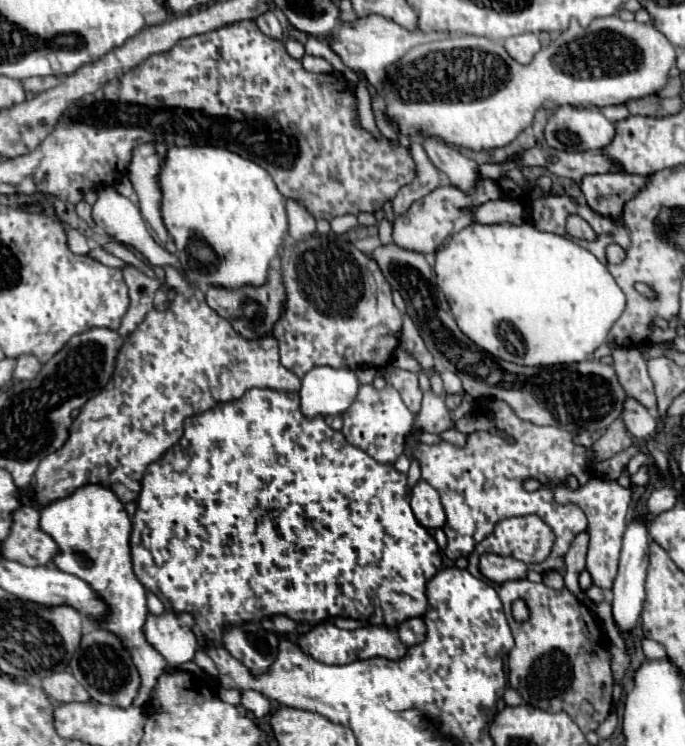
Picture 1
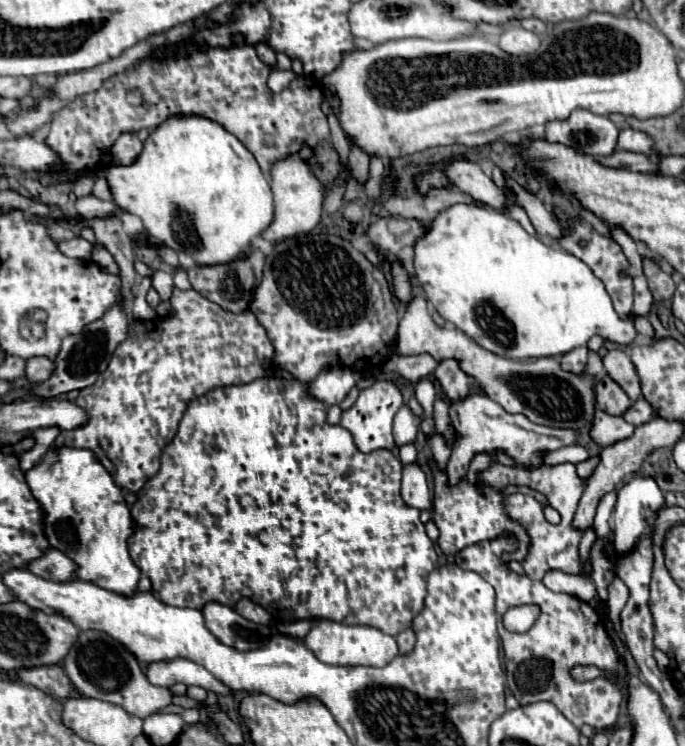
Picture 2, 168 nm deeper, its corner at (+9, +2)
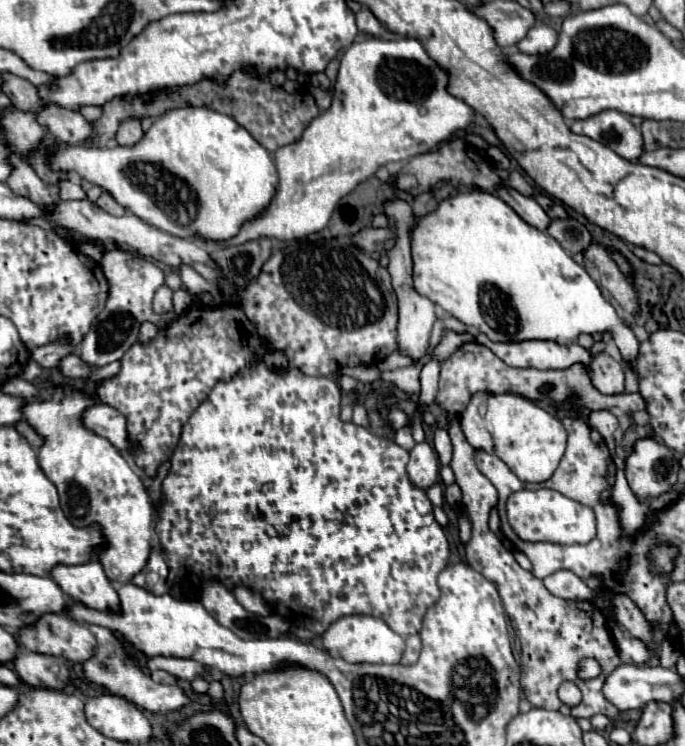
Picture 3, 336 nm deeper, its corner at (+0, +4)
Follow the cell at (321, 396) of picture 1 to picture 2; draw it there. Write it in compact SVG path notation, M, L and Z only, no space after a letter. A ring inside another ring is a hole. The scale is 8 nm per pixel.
M333 367L321 371L309 385L307 395L325 403L325 405L341 405L341 401L347 397L353 385L361 379L361 373L355 369L345 367Z

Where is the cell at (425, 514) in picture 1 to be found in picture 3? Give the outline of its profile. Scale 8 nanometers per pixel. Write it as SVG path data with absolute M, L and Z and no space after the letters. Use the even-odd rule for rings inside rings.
M416 443L410 449L410 461L408 461L410 481L420 489L428 489L438 481L438 471L440 463L436 451L428 443Z

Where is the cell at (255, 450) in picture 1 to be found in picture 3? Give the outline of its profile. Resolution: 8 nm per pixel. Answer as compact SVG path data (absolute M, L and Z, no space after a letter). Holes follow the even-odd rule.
M254 361L248 367L240 369L230 381L216 383L206 401L194 411L182 429L180 443L170 457L170 471L162 481L162 503L160 503L160 521L156 523L158 543L162 543L162 553L170 567L170 587L188 589L190 599L198 599L200 587L204 581L216 577L228 589L238 585L250 587L260 593L270 605L272 613L322 635L336 619L346 615L372 615L396 631L402 637L414 635L420 631L422 615L428 607L438 601L436 577L446 567L450 557L450 547L444 529L436 523L432 515L432 503L426 497L426 491L412 485L406 473L408 451L396 445L388 437L378 437L366 427L340 421L340 389L330 377L308 377L302 375L296 367L270 369L264 361Z

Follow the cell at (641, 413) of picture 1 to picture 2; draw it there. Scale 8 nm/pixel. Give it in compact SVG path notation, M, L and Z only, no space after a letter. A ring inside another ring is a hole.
M601 377L597 379L597 389L595 389L595 395L597 395L597 407L609 415L615 415L615 417L623 417L625 411L631 407L631 399L625 395L625 391L615 383L611 381L609 377Z

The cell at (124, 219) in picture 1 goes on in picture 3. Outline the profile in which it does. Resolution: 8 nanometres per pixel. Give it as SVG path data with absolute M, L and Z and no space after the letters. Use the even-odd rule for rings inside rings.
M62 179L56 183L58 187L58 199L86 199L86 193L80 185L68 181L68 179Z

